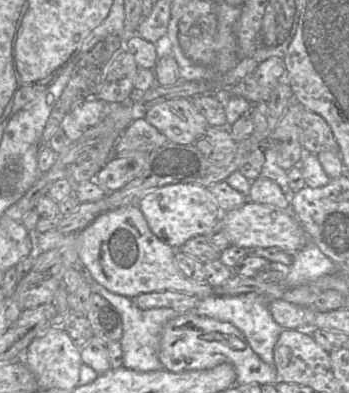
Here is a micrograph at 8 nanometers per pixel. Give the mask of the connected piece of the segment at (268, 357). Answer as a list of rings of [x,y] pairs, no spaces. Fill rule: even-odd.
[[[248,293],[240,296],[210,295],[199,298],[197,304],[188,313],[233,324],[244,334],[250,347],[259,358],[265,363],[273,365],[274,346],[284,328],[273,319],[268,307],[269,299],[257,293]]]

